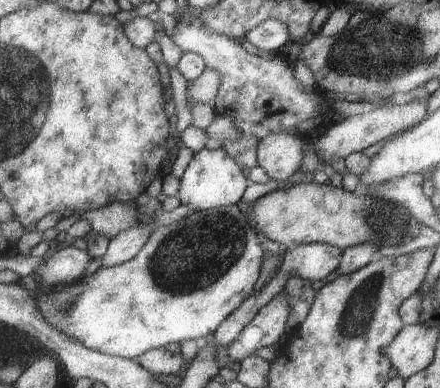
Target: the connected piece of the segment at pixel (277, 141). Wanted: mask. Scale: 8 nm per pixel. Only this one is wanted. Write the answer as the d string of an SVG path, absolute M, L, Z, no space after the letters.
M288 131L269 134L256 147L258 166L277 182L288 180L303 163L306 142L300 135L292 134Z

